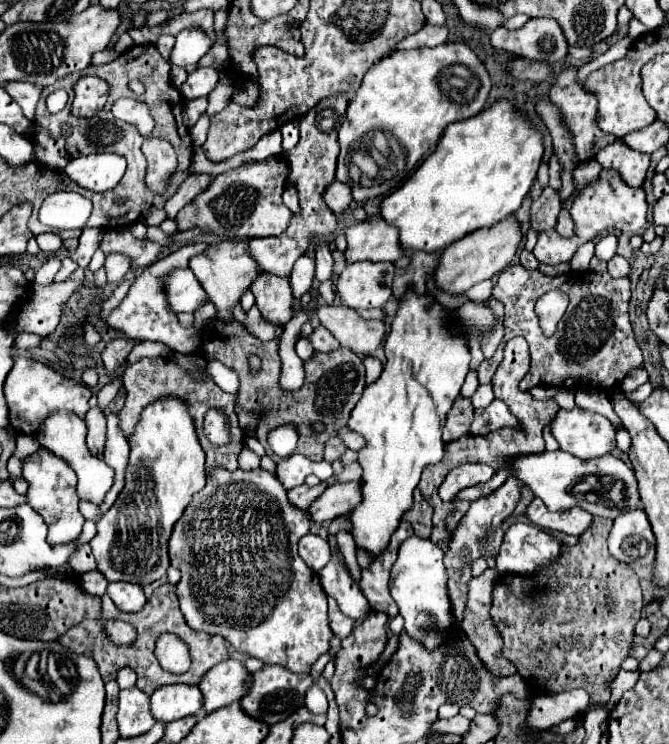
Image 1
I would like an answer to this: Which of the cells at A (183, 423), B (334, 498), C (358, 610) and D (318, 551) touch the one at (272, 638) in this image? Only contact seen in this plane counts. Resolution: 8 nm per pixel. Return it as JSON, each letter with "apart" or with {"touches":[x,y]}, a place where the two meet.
{"A":{"touches":[180,518]},"B":{"touches":[309,517]},"C":{"touches":[321,585]},"D":{"touches":[301,556]}}

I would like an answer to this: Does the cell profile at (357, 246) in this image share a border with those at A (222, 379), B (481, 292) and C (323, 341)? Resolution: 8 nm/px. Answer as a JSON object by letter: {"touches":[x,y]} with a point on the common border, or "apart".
{"A":"apart","B":"apart","C":"apart"}

